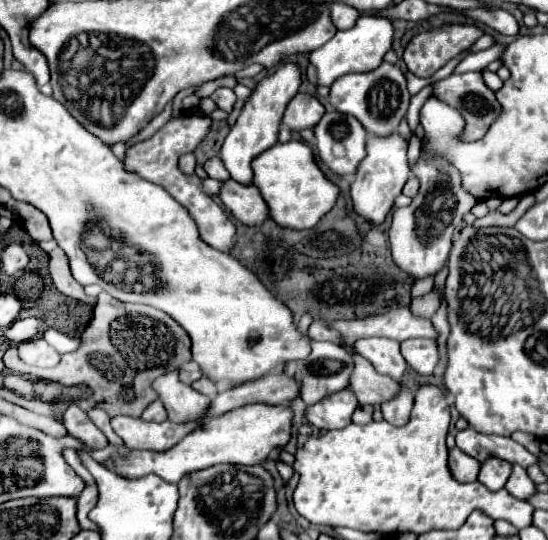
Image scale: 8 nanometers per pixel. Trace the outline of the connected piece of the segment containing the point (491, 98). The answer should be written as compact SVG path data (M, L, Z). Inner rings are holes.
M465 72L465 74L451 74L449 78L437 80L431 84L433 88L433 96L445 104L449 104L451 108L459 110L463 120L465 120L465 128L461 132L461 142L471 142L471 140L479 140L485 132L487 126L497 118L499 114L499 102L495 102L495 94L493 90L489 90L483 84L481 72Z

